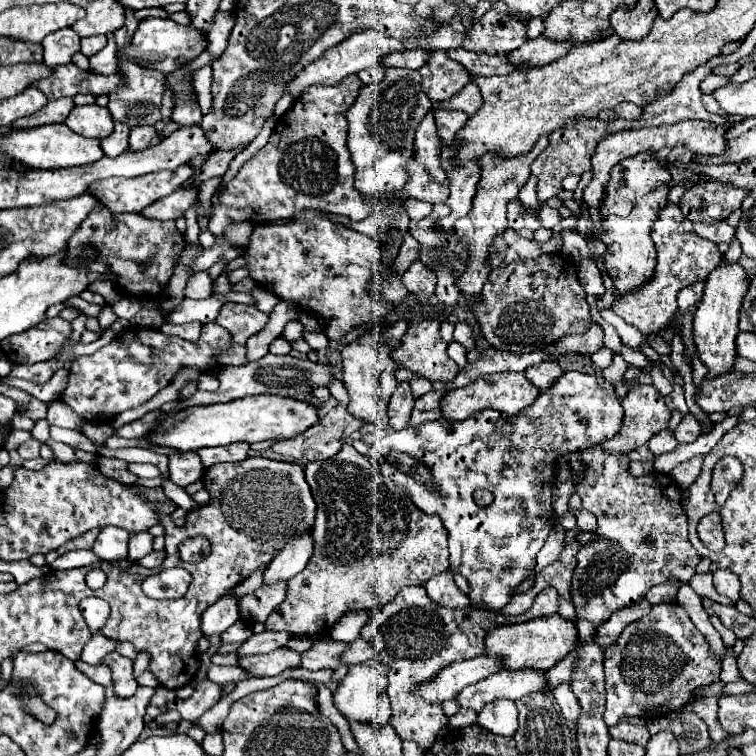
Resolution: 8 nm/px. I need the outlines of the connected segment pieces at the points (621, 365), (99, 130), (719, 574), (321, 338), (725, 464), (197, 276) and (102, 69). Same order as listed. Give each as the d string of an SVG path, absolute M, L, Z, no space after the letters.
M616 354L614 364L610 368L602 370L602 376L604 376L604 380L610 380L610 384L618 384L622 380L624 370L626 370L626 360L620 354Z
M98 104L92 106L74 106L64 122L70 130L88 136L88 138L106 138L114 130L112 114L108 108L100 108Z
M716 570L714 572L714 586L716 590L722 594L722 596L728 596L732 602L738 602L740 600L740 582L738 582L738 576L730 570Z
M304 328L304 340L314 348L314 350L320 350L320 348L326 348L328 346L328 338L324 332L308 332Z
M724 456L716 466L714 466L714 472L712 472L712 492L714 492L714 498L716 498L716 504L718 508L726 502L728 494L732 488L736 488L736 484L742 480L742 462L734 456Z
M198 270L190 276L186 290L186 298L208 298L212 294L212 278L208 270Z
M106 34L108 44L104 50L94 54L90 58L90 70L96 74L114 74L118 70L116 64L116 46L114 46L114 34Z

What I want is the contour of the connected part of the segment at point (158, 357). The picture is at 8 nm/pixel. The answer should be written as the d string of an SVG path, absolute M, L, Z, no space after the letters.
M216 322L202 326L198 342L164 336L152 328L128 328L92 356L80 356L72 362L68 386L60 394L60 400L86 422L110 422L120 412L150 400L158 390L168 386L182 368L198 368L202 372L218 370L218 356L228 350L230 332Z

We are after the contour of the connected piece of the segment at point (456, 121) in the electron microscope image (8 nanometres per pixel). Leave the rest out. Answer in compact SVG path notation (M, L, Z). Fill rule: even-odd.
M434 110L434 118L436 118L438 136L446 144L452 144L456 132L468 122L468 114L460 110Z

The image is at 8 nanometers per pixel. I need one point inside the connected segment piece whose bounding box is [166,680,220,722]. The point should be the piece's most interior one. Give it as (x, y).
(207, 693)

